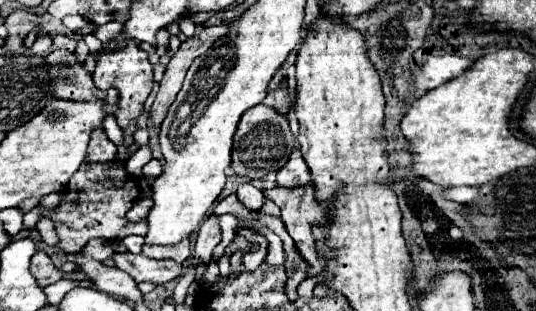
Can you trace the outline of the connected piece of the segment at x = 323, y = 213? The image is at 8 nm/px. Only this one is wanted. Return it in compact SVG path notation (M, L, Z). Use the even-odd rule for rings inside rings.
M306 185L302 189L270 189L264 193L270 201L274 201L280 209L282 209L282 221L290 233L290 237L294 239L294 245L298 249L298 253L302 255L302 259L308 263L308 273L306 277L314 277L322 271L322 259L318 257L318 251L314 249L314 235L312 235L312 227L318 223L318 221L326 221L328 219L328 213L330 213L330 207L332 207L332 201L326 201L326 203L320 203L316 201L314 197L314 187L312 185Z

